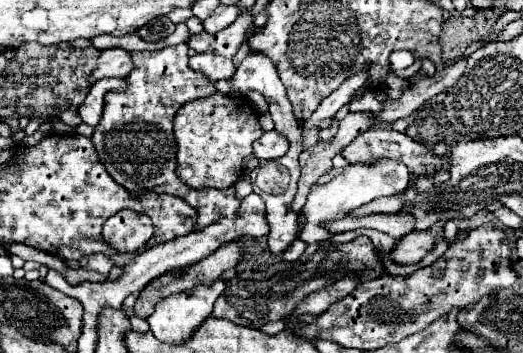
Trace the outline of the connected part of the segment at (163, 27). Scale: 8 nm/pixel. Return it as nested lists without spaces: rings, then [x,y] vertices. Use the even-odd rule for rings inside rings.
[[[161,16],[161,18],[153,18],[149,24],[145,24],[141,30],[137,30],[137,34],[143,38],[143,40],[151,40],[151,42],[159,42],[163,38],[167,38],[169,34],[175,32],[175,24],[167,18],[167,16]]]

